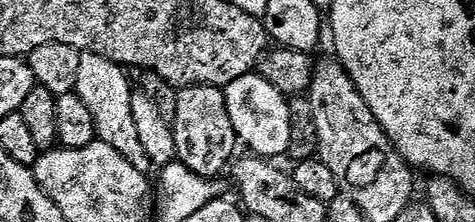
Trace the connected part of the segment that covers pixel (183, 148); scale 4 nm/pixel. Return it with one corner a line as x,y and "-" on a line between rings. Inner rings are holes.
192,84
190,88
180,89
172,129
176,159
187,166
187,170
200,176
217,178
225,167
226,171
234,163
238,155
237,131
235,126
231,126
231,114
227,114
227,102
222,89
212,88
209,84

